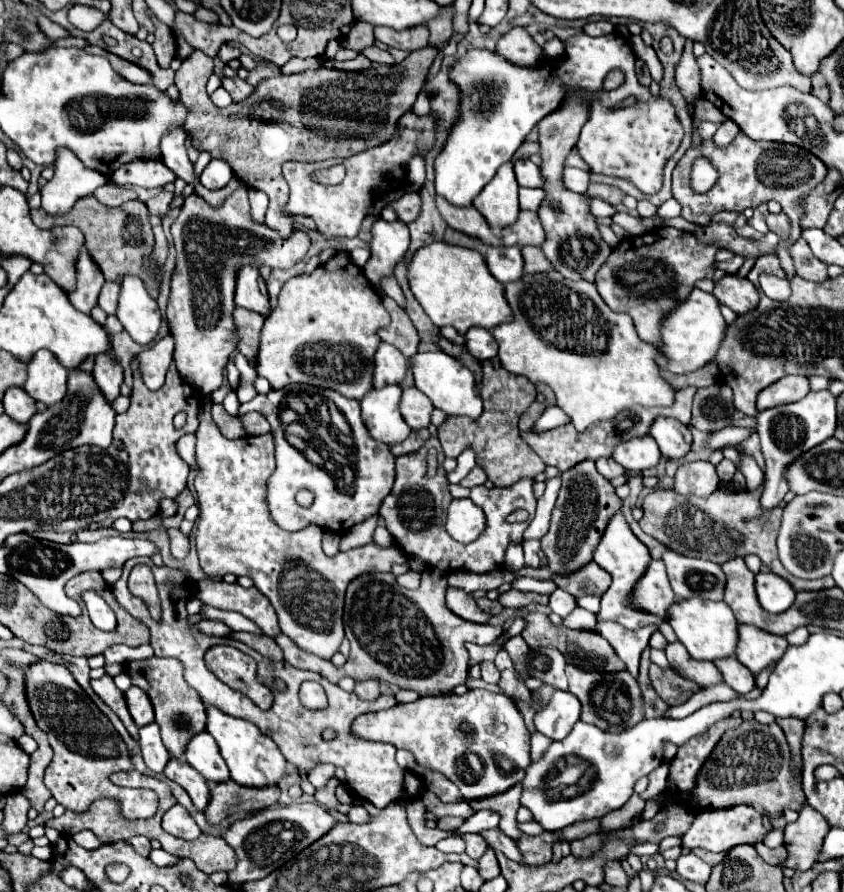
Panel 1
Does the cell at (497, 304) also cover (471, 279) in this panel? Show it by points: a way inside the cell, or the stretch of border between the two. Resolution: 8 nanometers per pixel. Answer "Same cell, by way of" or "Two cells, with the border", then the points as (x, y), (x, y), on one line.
Same cell, by way of (482, 292)

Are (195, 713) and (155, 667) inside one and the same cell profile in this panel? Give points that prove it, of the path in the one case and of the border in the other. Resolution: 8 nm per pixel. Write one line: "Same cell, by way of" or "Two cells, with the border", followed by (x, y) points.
Same cell, by way of (167, 677)

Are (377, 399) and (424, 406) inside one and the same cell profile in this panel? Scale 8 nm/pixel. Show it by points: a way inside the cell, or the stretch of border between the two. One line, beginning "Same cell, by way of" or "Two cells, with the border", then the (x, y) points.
Two cells, with the border (403, 389), (402, 399), (400, 402), (400, 410), (402, 416), (406, 419), (408, 426), (410, 426), (410, 428), (412, 428), (413, 431)

